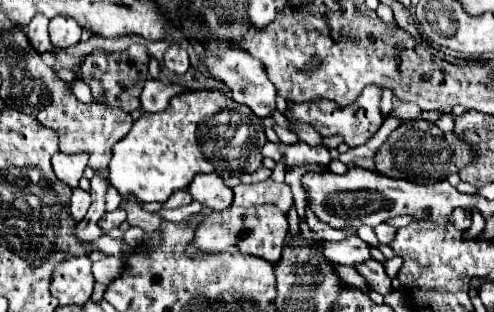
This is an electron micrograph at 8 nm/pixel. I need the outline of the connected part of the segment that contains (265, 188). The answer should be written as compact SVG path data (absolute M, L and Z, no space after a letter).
M272 178L260 182L260 184L240 184L234 188L234 206L242 206L242 208L250 208L250 206L258 206L258 204L274 204L280 210L288 212L294 204L292 200L292 192L290 188L282 182L274 182Z

